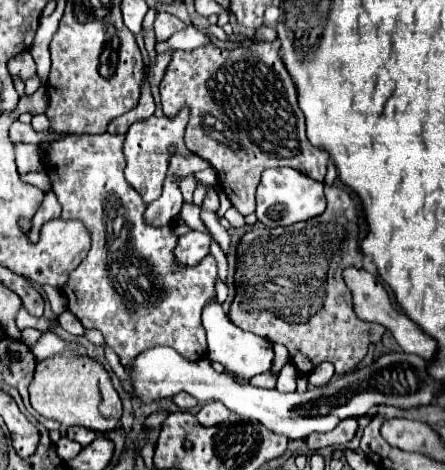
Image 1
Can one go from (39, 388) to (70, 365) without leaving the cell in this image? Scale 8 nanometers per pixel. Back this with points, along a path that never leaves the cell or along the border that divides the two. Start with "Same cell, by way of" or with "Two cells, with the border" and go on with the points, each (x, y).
Same cell, by way of (56, 378)

